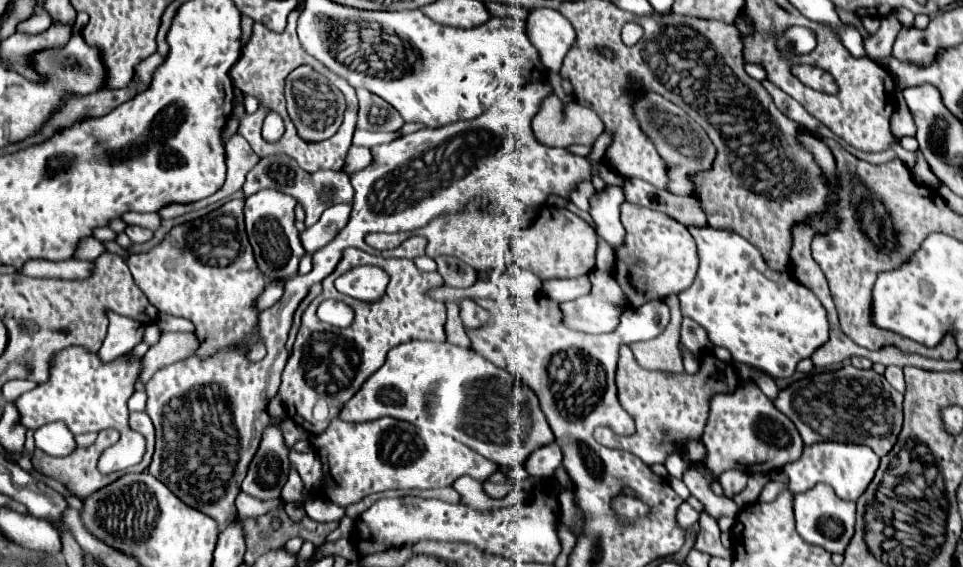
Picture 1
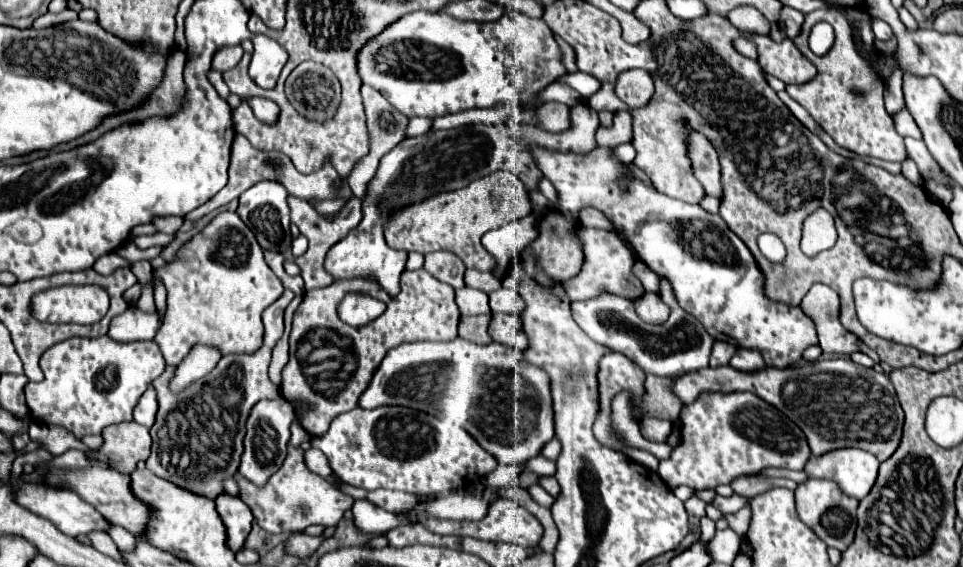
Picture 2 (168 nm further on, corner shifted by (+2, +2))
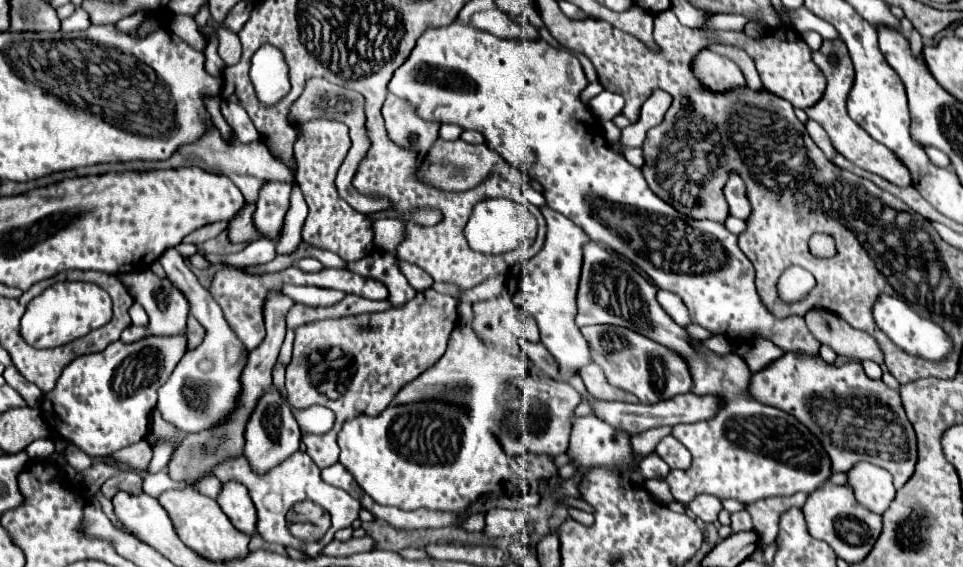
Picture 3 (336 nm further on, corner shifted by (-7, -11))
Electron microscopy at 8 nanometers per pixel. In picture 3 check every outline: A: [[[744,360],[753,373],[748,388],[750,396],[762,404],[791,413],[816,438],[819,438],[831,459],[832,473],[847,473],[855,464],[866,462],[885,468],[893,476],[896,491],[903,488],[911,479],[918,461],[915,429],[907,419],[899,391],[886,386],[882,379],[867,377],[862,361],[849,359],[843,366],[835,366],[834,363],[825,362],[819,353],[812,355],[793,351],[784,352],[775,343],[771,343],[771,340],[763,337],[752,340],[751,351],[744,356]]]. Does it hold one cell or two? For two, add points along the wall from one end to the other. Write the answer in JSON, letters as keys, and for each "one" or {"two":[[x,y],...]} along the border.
{"A":{"two":[[784,353],[768,364],[753,373]]}}

